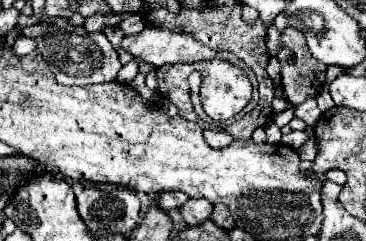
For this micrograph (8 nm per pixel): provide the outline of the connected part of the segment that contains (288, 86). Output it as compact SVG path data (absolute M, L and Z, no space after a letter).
M286 27L280 35L282 47L276 53L282 65L282 89L292 105L300 105L308 97L316 97L324 85L326 65L320 65L306 47L298 29Z

